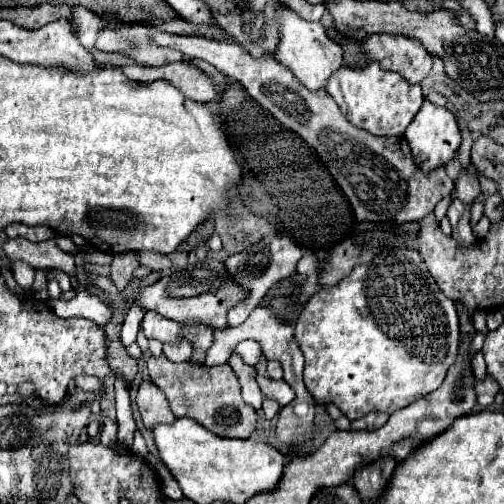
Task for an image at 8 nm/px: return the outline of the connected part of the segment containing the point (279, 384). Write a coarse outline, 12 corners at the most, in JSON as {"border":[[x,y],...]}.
{"border":[[257,377],[263,397],[281,407],[291,403],[295,393],[285,381]]}

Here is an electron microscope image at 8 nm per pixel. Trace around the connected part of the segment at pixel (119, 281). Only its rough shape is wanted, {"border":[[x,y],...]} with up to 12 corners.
{"border":[[135,253],[115,255],[111,281],[123,289],[139,267]]}

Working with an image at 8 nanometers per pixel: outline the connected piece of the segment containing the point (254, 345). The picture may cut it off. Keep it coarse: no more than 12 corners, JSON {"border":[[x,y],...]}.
{"border":[[241,341],[231,353],[241,355],[247,365],[261,357],[257,341]]}

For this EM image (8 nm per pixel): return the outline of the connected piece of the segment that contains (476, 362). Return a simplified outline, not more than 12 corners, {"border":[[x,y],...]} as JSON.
{"border":[[482,351],[472,360],[474,375],[483,380],[486,376],[486,363]]}

